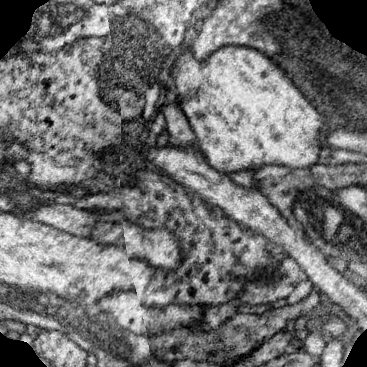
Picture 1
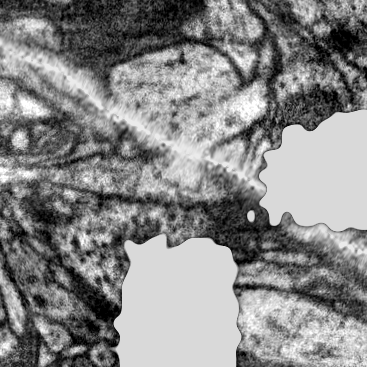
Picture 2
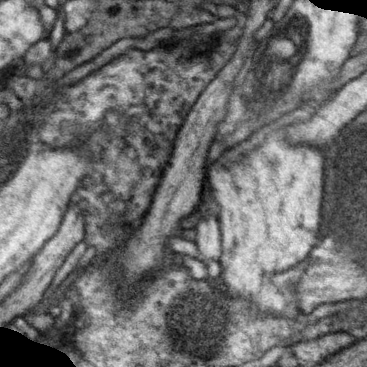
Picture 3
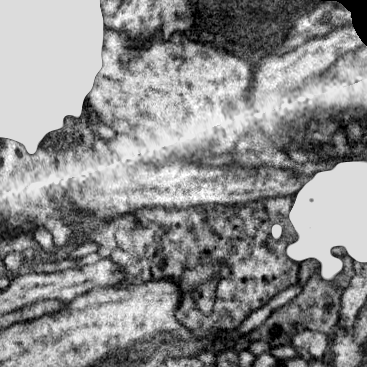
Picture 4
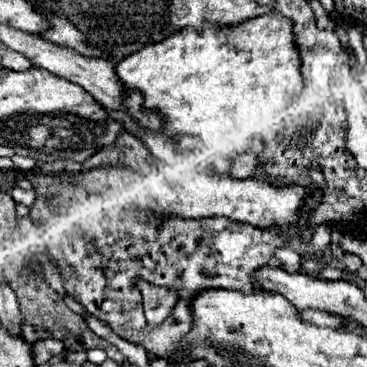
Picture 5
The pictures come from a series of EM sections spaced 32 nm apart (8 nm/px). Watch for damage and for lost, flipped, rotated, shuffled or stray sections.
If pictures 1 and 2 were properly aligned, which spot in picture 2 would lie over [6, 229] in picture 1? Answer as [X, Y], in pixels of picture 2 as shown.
[290, 309]

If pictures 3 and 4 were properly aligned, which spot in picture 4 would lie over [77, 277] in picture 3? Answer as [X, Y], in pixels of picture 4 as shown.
[66, 248]

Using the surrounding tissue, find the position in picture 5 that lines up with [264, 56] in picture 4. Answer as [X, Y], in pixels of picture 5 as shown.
[101, 56]

